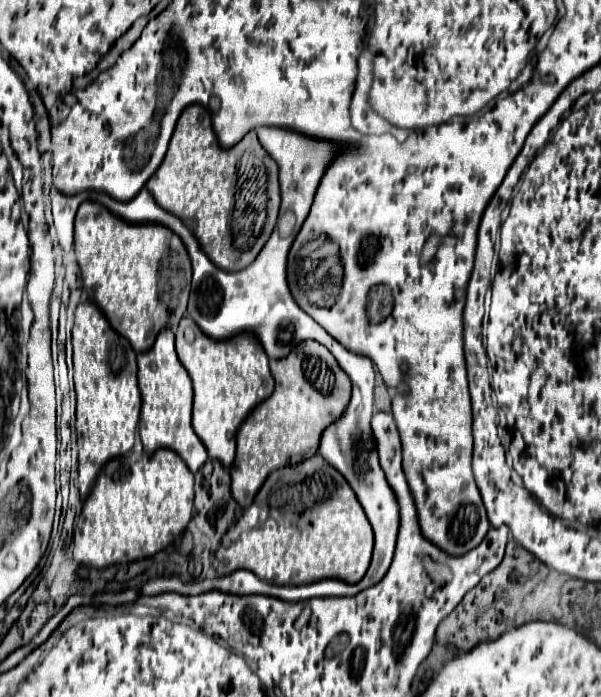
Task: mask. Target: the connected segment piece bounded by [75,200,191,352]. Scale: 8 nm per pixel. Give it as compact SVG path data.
M89 200L83 202L77 210L75 254L77 254L77 262L81 268L85 290L89 294L89 298L103 310L103 314L107 316L111 326L131 342L135 352L149 350L153 346L159 330L163 330L167 326L169 310L161 302L161 294L159 294L159 278L161 278L159 266L163 266L161 260L169 250L175 250L173 254L177 254L181 250L181 254L183 254L181 256L183 258L183 272L181 274L185 274L185 278L187 278L187 274L191 274L191 262L189 262L189 256L185 256L187 248L181 242L181 238L173 230L169 230L167 226L151 224L151 222L149 224L129 224L129 222L117 218L113 212L109 212L99 202L89 202Z

